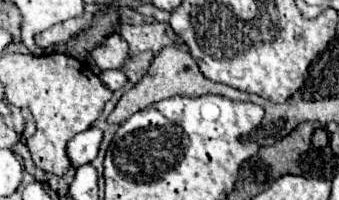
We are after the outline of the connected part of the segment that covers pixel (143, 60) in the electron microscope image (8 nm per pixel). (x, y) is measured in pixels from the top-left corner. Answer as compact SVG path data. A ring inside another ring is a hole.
M142 51L142 53L136 53L136 55L130 55L128 57L128 61L124 63L124 73L126 73L126 79L130 81L130 83L138 83L144 75L146 75L146 71L148 71L148 67L150 67L150 61L152 61L152 57L154 57L154 53L152 51Z

